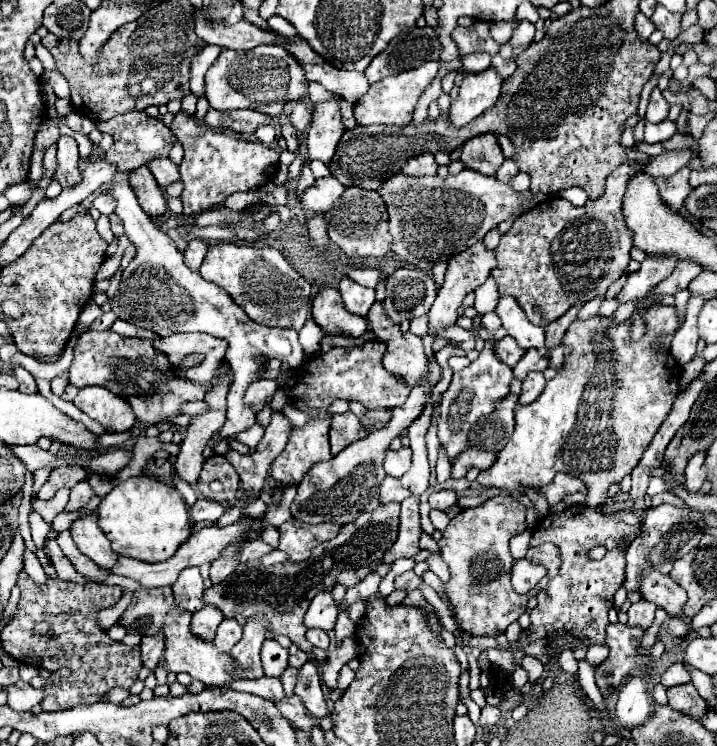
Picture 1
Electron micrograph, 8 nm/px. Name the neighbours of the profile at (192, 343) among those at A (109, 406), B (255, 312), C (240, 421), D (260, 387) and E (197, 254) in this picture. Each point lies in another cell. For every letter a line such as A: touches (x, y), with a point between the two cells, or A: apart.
A: apart
B: apart
C: touches (201, 332)
D: apart
E: apart

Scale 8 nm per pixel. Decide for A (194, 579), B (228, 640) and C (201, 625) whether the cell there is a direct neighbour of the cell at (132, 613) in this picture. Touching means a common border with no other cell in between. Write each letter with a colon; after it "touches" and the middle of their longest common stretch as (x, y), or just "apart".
A: touches (178, 605)
B: touches (219, 648)
C: touches (196, 635)

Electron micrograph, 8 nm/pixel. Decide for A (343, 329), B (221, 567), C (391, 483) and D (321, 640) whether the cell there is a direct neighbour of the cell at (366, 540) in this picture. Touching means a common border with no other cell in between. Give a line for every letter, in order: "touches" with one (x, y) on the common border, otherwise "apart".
A: apart
B: touches (228, 577)
C: touches (390, 502)
D: touches (308, 639)

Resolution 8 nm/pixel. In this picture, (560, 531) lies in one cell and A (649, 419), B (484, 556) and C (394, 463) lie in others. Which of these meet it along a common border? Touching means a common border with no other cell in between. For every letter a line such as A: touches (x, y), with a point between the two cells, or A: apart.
A: touches (592, 506)
B: touches (560, 560)
C: apart

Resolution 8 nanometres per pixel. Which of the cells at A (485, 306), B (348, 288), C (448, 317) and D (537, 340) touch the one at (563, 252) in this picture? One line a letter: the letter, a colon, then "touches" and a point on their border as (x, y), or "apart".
A: touches (496, 285)
B: apart
C: touches (496, 260)
D: touches (523, 311)

